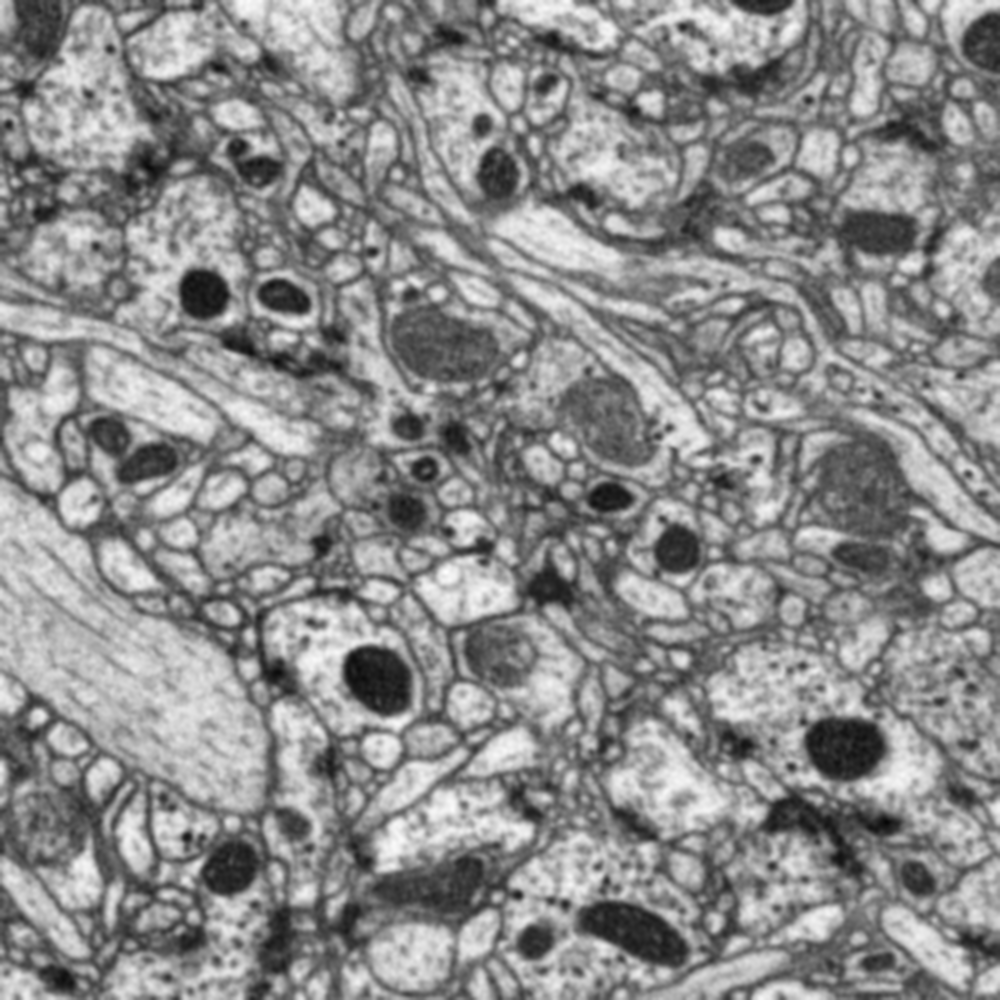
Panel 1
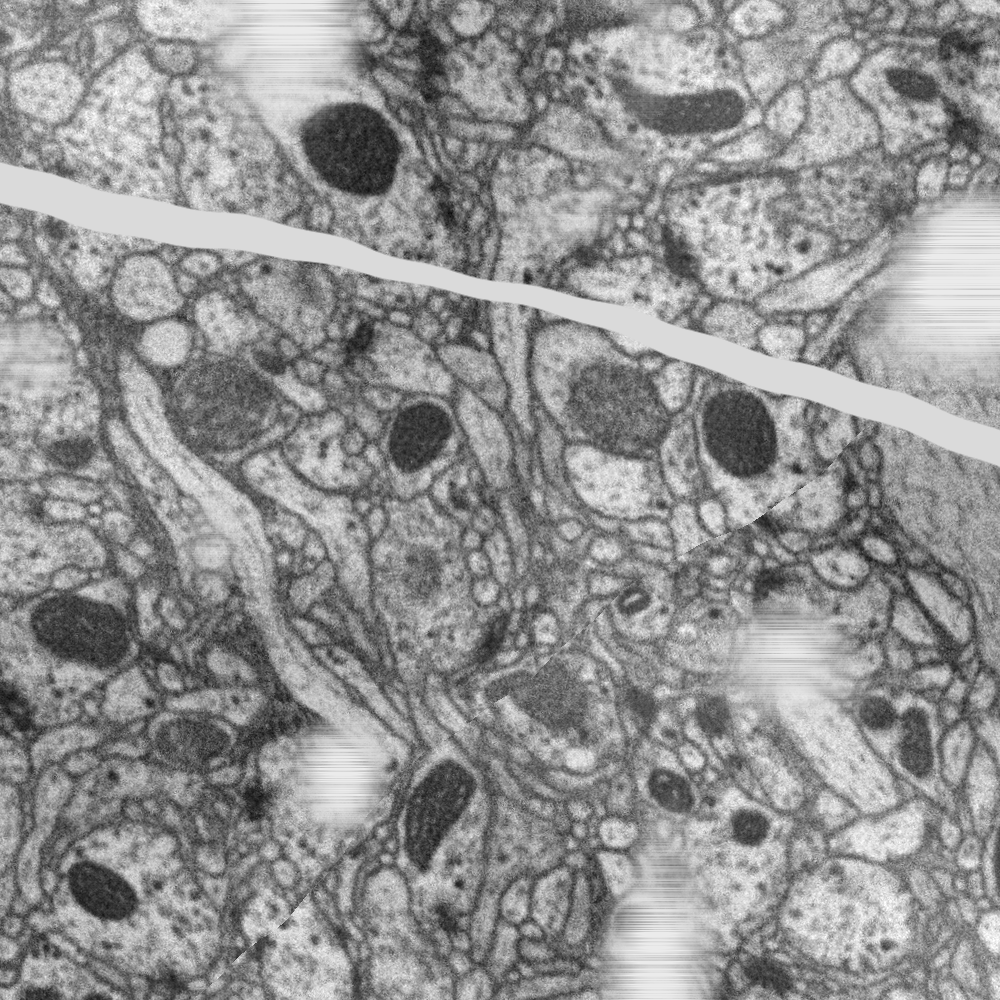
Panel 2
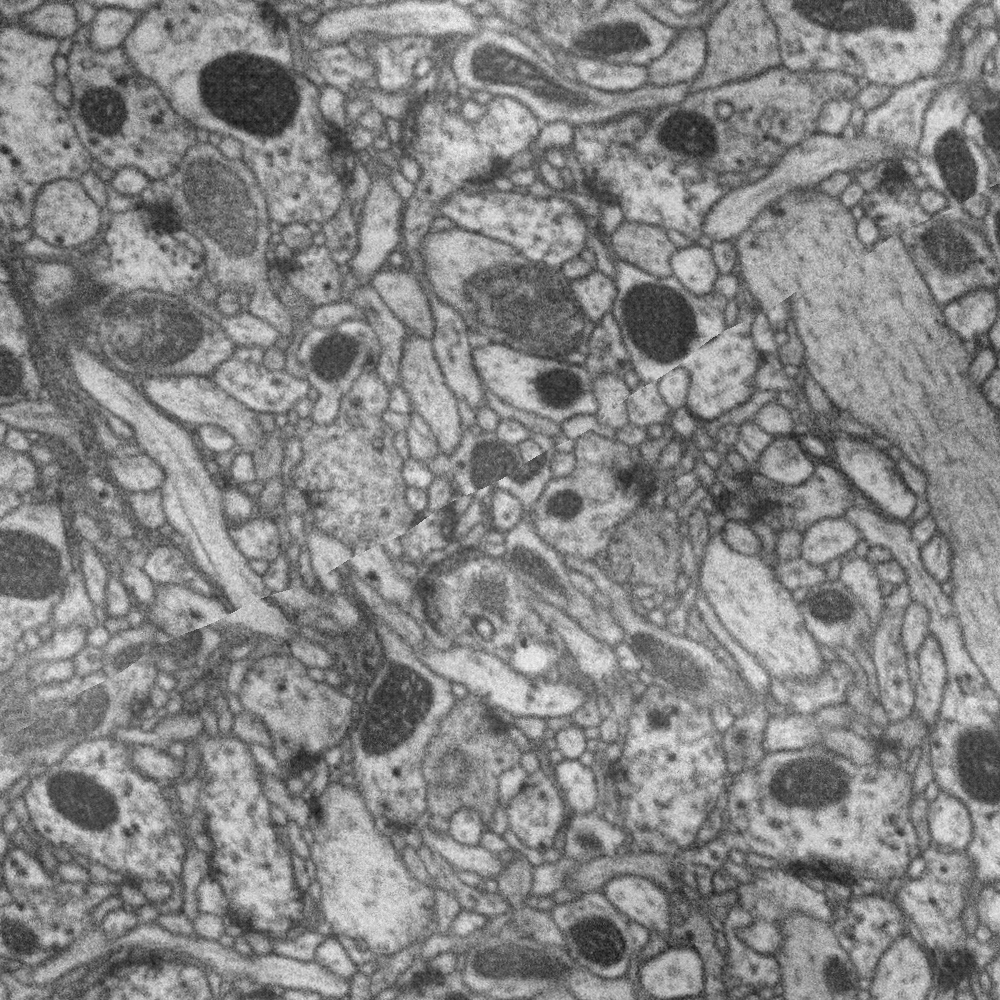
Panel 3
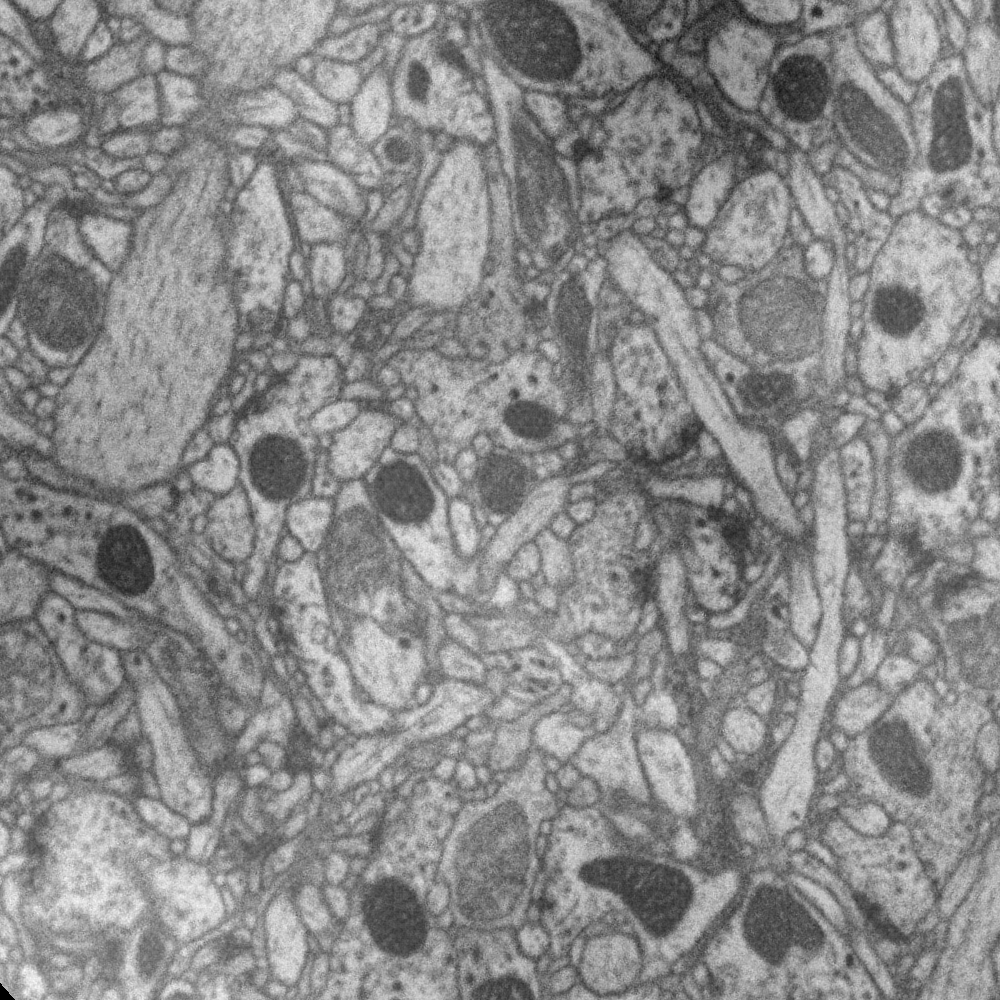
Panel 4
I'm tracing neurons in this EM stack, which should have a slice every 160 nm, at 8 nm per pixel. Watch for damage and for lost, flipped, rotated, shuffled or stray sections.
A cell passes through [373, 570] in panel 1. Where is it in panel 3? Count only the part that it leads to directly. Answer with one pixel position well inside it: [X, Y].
[643, 406]

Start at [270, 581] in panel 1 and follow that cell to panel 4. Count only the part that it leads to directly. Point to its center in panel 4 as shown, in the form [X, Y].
[328, 268]

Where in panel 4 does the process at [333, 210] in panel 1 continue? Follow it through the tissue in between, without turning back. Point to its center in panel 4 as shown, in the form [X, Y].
[709, 189]

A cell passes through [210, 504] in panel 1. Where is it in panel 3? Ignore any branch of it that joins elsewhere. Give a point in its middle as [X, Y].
[831, 538]

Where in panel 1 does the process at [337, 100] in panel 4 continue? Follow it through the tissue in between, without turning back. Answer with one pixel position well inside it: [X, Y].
[72, 441]

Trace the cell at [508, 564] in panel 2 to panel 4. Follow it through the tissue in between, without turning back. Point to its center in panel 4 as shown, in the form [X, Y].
[524, 567]

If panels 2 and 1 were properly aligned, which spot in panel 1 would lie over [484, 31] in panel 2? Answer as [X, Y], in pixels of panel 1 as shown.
[780, 915]

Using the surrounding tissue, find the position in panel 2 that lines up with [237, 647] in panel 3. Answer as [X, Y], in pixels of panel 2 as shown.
[270, 746]

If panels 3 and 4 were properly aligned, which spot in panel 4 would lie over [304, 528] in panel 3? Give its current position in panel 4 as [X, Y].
[674, 575]

